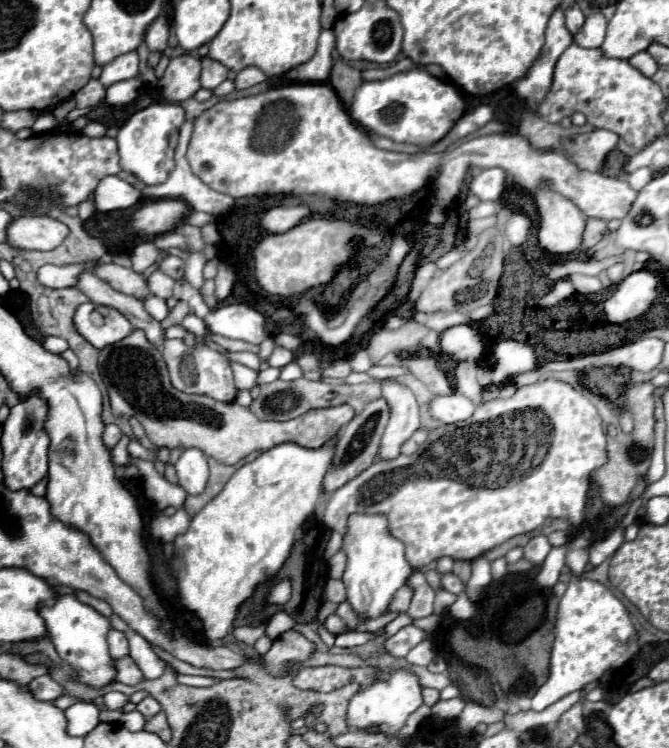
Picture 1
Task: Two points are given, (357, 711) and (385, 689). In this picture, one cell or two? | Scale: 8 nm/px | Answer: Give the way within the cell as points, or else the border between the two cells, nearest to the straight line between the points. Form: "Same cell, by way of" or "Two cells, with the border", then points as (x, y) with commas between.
Same cell, by way of (359, 708)

